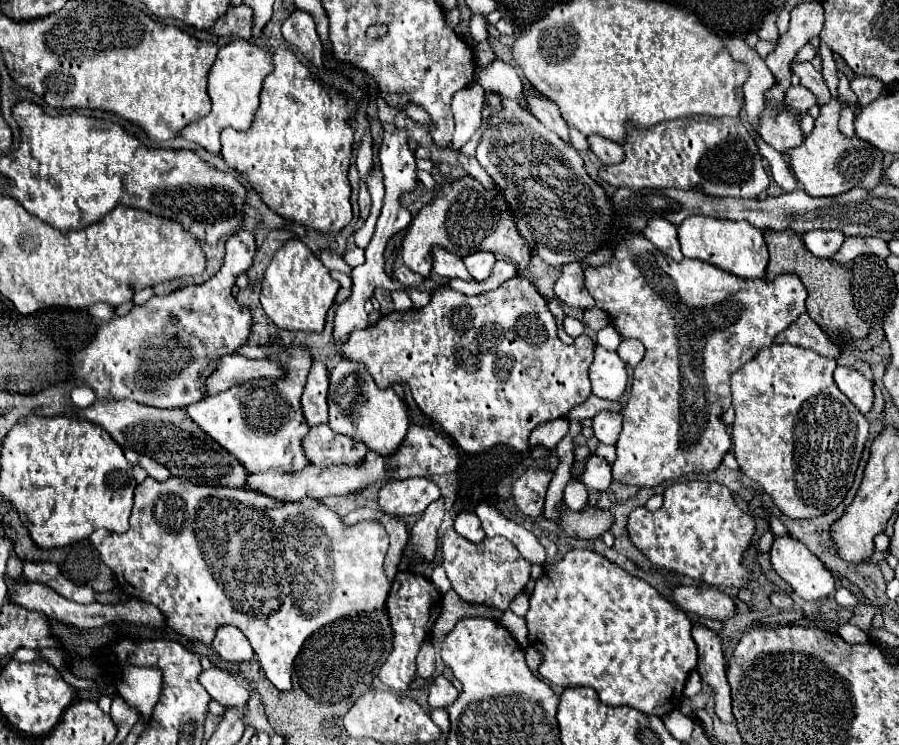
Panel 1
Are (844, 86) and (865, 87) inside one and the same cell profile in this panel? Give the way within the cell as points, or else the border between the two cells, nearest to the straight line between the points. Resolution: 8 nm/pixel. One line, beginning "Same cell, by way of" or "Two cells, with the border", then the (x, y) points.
Two cells, with the border (851, 81), (850, 86), (851, 89), (854, 91), (854, 94), (857, 96), (858, 106)

